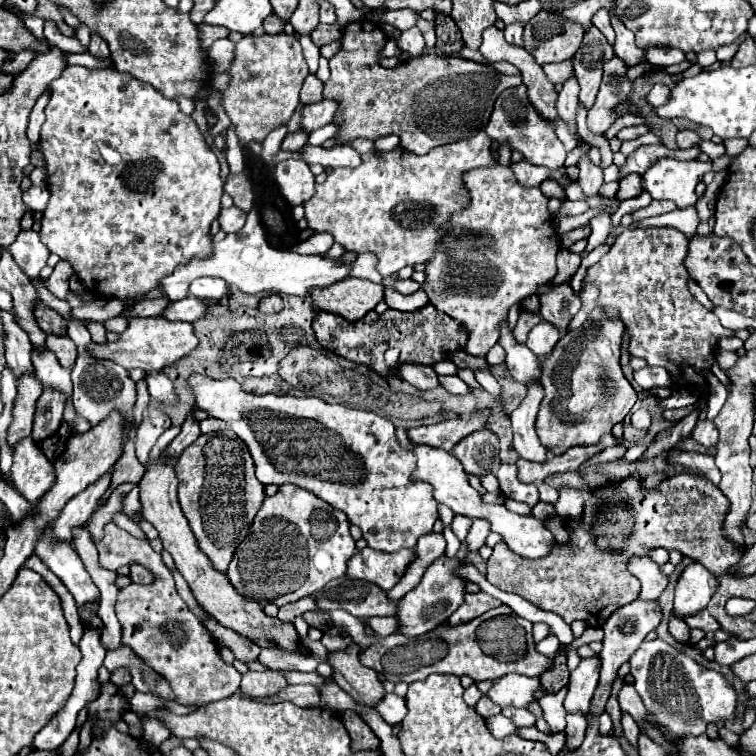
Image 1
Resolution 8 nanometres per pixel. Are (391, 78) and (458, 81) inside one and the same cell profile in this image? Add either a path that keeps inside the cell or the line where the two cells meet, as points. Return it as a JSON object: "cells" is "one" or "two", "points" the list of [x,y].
{"cells":"one","points":[[425,69]]}

